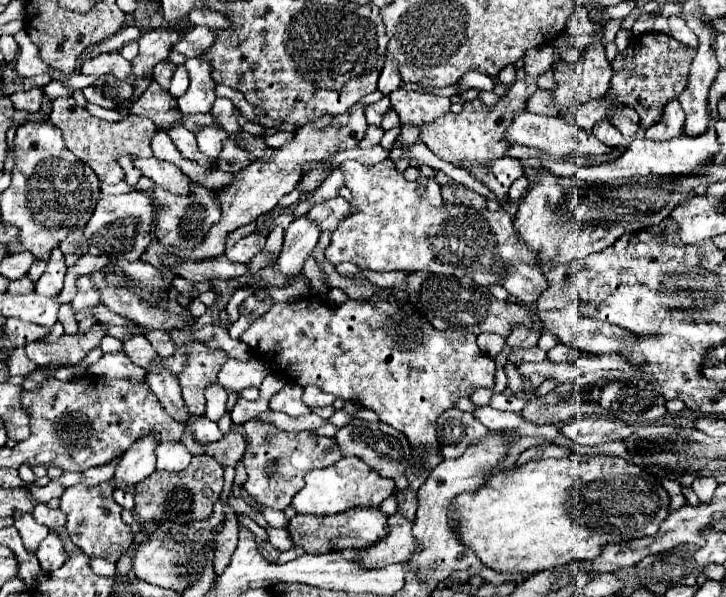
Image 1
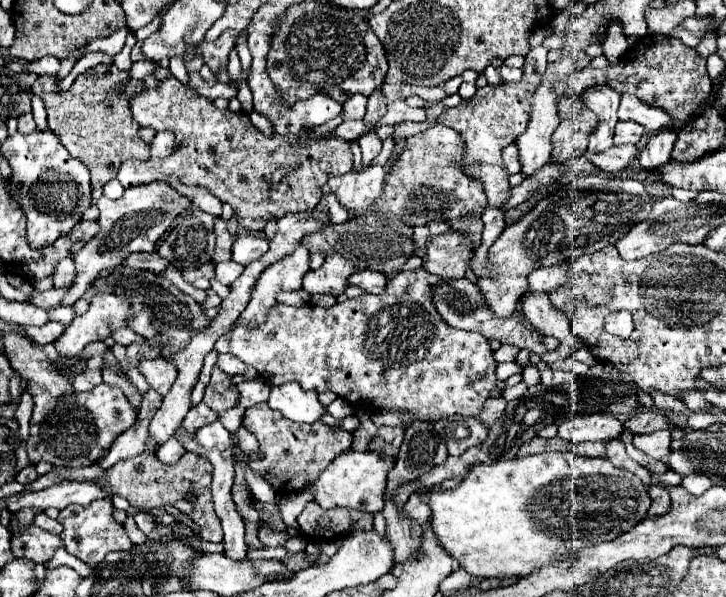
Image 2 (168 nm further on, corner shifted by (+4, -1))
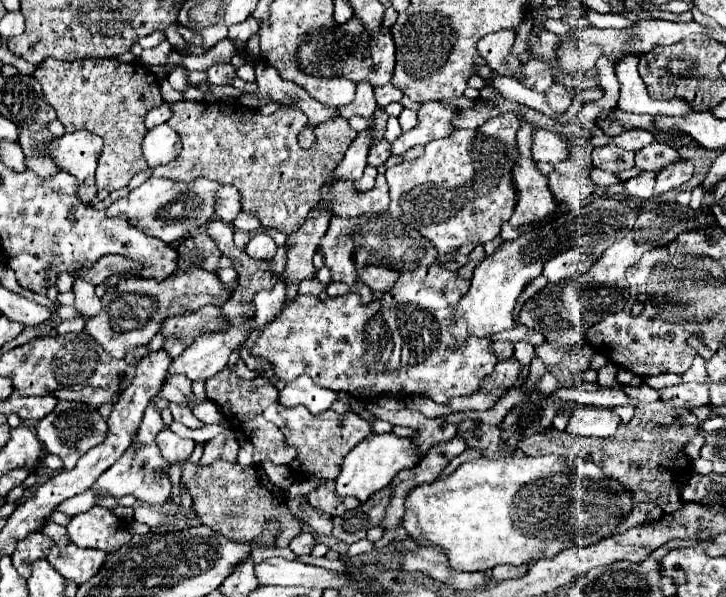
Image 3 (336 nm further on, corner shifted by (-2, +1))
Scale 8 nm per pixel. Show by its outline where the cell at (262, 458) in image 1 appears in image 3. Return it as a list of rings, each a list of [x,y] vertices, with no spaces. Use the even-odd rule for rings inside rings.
[[[278,402],[270,404],[264,410],[264,418],[274,422],[280,428],[280,432],[284,434],[286,444],[296,448],[296,452],[298,452],[296,460],[292,460],[292,464],[288,464],[288,468],[296,474],[302,468],[302,474],[316,476],[320,480],[336,480],[340,474],[340,464],[342,464],[342,458],[346,456],[346,452],[352,450],[358,442],[362,442],[372,432],[370,422],[358,418],[354,412],[338,414],[334,410],[326,410],[318,416],[312,416],[304,406],[286,408]]]

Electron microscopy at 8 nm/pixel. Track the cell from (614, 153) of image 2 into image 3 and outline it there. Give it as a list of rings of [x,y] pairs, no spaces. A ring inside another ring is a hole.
[[[656,140],[648,144],[648,148],[640,148],[634,152],[634,162],[640,170],[660,170],[676,160],[680,160],[680,154],[666,142]]]

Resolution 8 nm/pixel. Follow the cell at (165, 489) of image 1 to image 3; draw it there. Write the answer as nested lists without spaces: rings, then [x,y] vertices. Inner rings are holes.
[[[216,460],[210,466],[186,462],[182,464],[182,484],[194,500],[192,508],[198,520],[230,540],[260,540],[260,536],[264,536],[264,524],[272,518],[280,524],[274,540],[276,546],[286,548],[290,540],[300,534],[300,522],[290,514],[284,494],[266,478],[260,464],[244,468],[226,460]]]

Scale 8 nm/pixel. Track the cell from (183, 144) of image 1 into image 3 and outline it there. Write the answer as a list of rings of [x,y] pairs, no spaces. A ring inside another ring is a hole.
[[[168,124],[152,128],[142,142],[144,158],[148,160],[150,168],[172,162],[180,154],[180,148],[182,148],[180,136]]]

